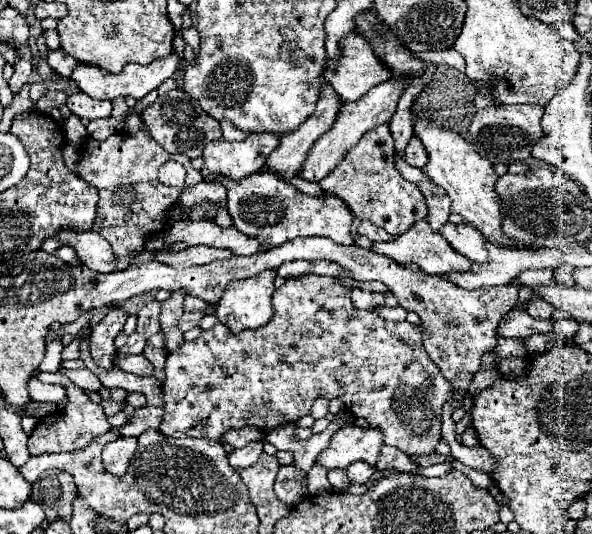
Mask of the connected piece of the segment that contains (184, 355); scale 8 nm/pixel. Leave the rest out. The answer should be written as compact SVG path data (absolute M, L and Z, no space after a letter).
M306 274L300 278L288 278L284 282L284 286L274 292L272 304L274 304L274 318L264 328L244 330L240 334L232 334L230 328L226 328L224 324L218 322L214 328L204 330L196 340L184 342L180 352L168 354L168 358L166 358L166 380L162 384L164 418L162 418L160 432L164 436L172 436L172 438L192 436L192 438L216 438L218 440L224 432L244 428L244 426L256 426L256 428L268 432L280 424L290 424L290 422L296 422L298 418L306 416L312 408L312 400L318 396L324 396L324 398L340 398L346 404L348 412L352 412L352 416L364 418L370 426L380 428L384 434L384 442L388 446L394 446L408 456L428 456L428 454L436 452L436 446L442 438L442 434L440 434L442 404L452 396L452 384L448 384L448 380L444 380L444 374L440 372L440 368L436 368L436 364L426 356L426 350L422 346L422 336L424 336L422 324L416 326L416 324L410 324L406 320L404 322L386 322L386 320L380 320L374 312L358 310L352 306L348 288L340 286L330 276L316 276L316 274Z

